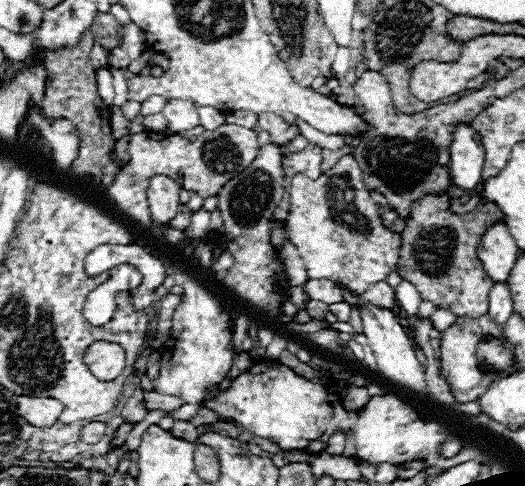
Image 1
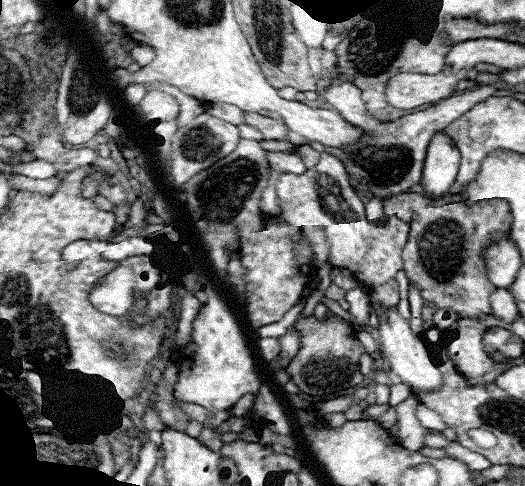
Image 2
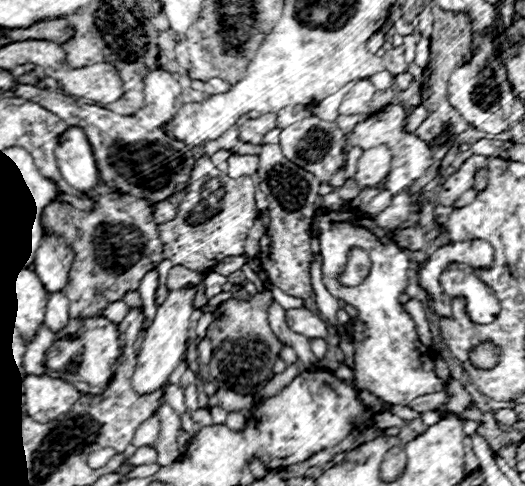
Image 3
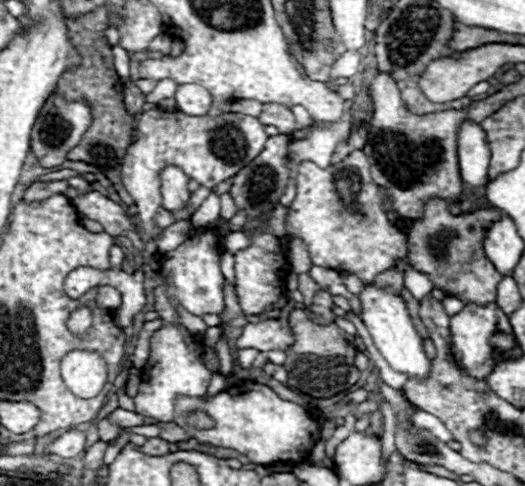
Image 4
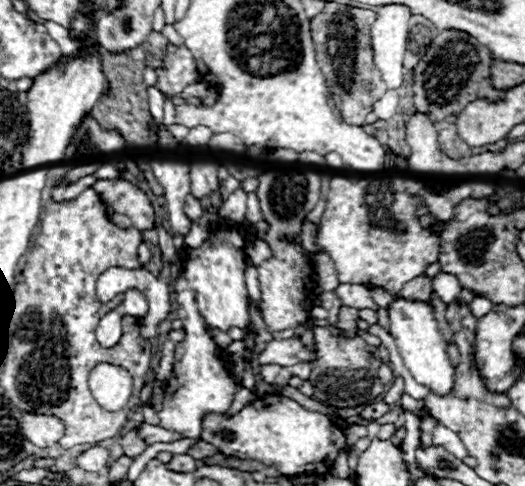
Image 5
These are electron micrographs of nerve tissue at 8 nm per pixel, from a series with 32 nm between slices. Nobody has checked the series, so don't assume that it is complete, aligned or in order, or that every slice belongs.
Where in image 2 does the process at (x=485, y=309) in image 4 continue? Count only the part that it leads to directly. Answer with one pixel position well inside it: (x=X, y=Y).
(x=467, y=354)

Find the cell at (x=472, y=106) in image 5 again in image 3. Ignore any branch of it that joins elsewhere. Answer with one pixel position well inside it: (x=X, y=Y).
(x=99, y=83)

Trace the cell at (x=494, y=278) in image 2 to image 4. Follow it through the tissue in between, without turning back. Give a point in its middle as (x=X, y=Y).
(x=503, y=244)

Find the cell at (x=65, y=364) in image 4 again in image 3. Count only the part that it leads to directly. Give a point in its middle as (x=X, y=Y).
(x=483, y=356)

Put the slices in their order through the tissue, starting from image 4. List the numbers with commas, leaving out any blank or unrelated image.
4, 5, 1, 3, 2

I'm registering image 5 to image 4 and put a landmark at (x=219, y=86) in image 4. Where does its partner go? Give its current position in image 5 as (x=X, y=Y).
(x=253, y=135)

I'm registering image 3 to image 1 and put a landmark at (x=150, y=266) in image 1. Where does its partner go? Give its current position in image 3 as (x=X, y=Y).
(x=428, y=270)

